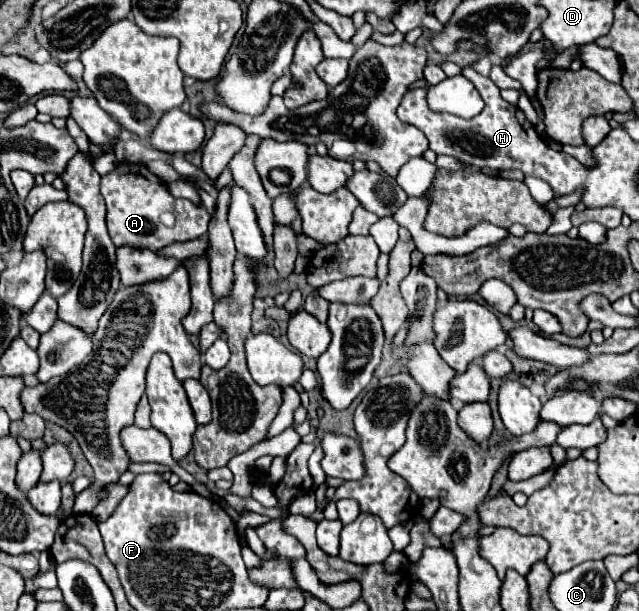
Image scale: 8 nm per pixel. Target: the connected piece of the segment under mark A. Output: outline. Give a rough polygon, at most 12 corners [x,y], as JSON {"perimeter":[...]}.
{"perimeter":[[145,164],[101,178],[113,244],[161,250],[205,236],[205,206]]}

